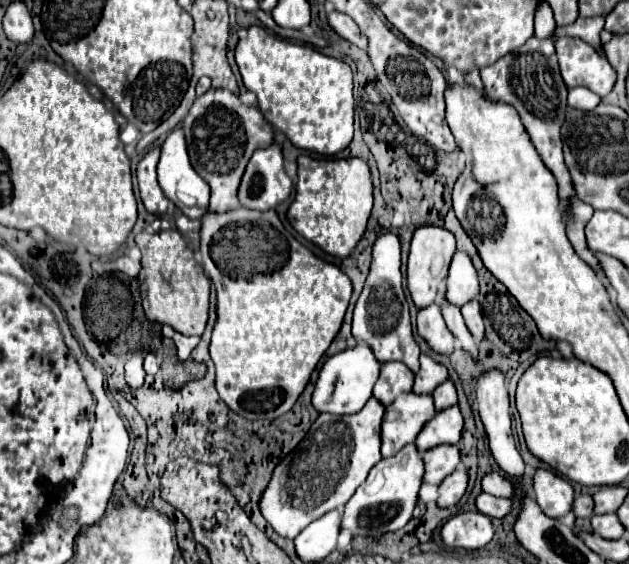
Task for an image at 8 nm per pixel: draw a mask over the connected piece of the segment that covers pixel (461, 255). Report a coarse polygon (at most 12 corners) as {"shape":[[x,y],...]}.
{"shape":[[467,251],[453,255],[447,299],[465,305],[479,293]]}

